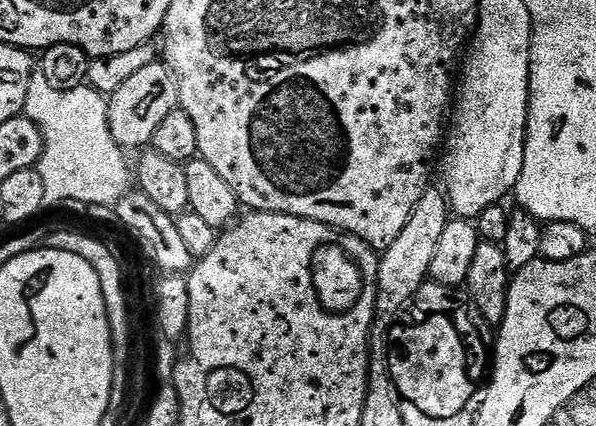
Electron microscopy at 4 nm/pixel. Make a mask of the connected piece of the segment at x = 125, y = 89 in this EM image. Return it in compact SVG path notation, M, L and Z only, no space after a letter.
M157 62L138 70L138 74L133 74L129 80L122 82L122 86L118 86L118 90L111 93L108 100L108 125L114 142L118 142L125 150L143 149L151 145L154 130L158 130L162 118L166 118L170 110L178 107L179 98L176 79L172 77L167 64Z

